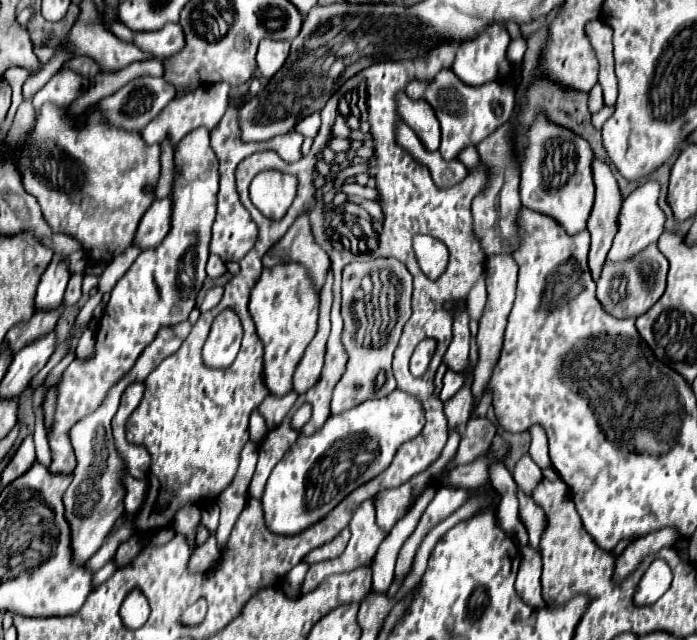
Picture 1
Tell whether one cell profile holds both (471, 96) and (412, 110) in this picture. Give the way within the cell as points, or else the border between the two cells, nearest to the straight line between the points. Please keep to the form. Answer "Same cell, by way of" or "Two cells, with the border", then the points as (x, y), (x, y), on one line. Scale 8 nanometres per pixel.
Two cells, with the border (405, 92), (406, 95), (410, 97), (410, 99), (425, 99), (432, 106), (432, 109), (434, 109), (442, 130), (442, 140), (440, 143), (439, 150)

